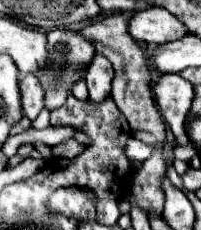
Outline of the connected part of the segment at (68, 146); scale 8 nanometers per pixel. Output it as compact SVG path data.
M71 138L71 140L65 140L65 142L57 144L57 146L53 146L51 150L53 150L53 156L55 156L55 158L75 158L77 154L83 152L83 144L75 142L75 140Z

